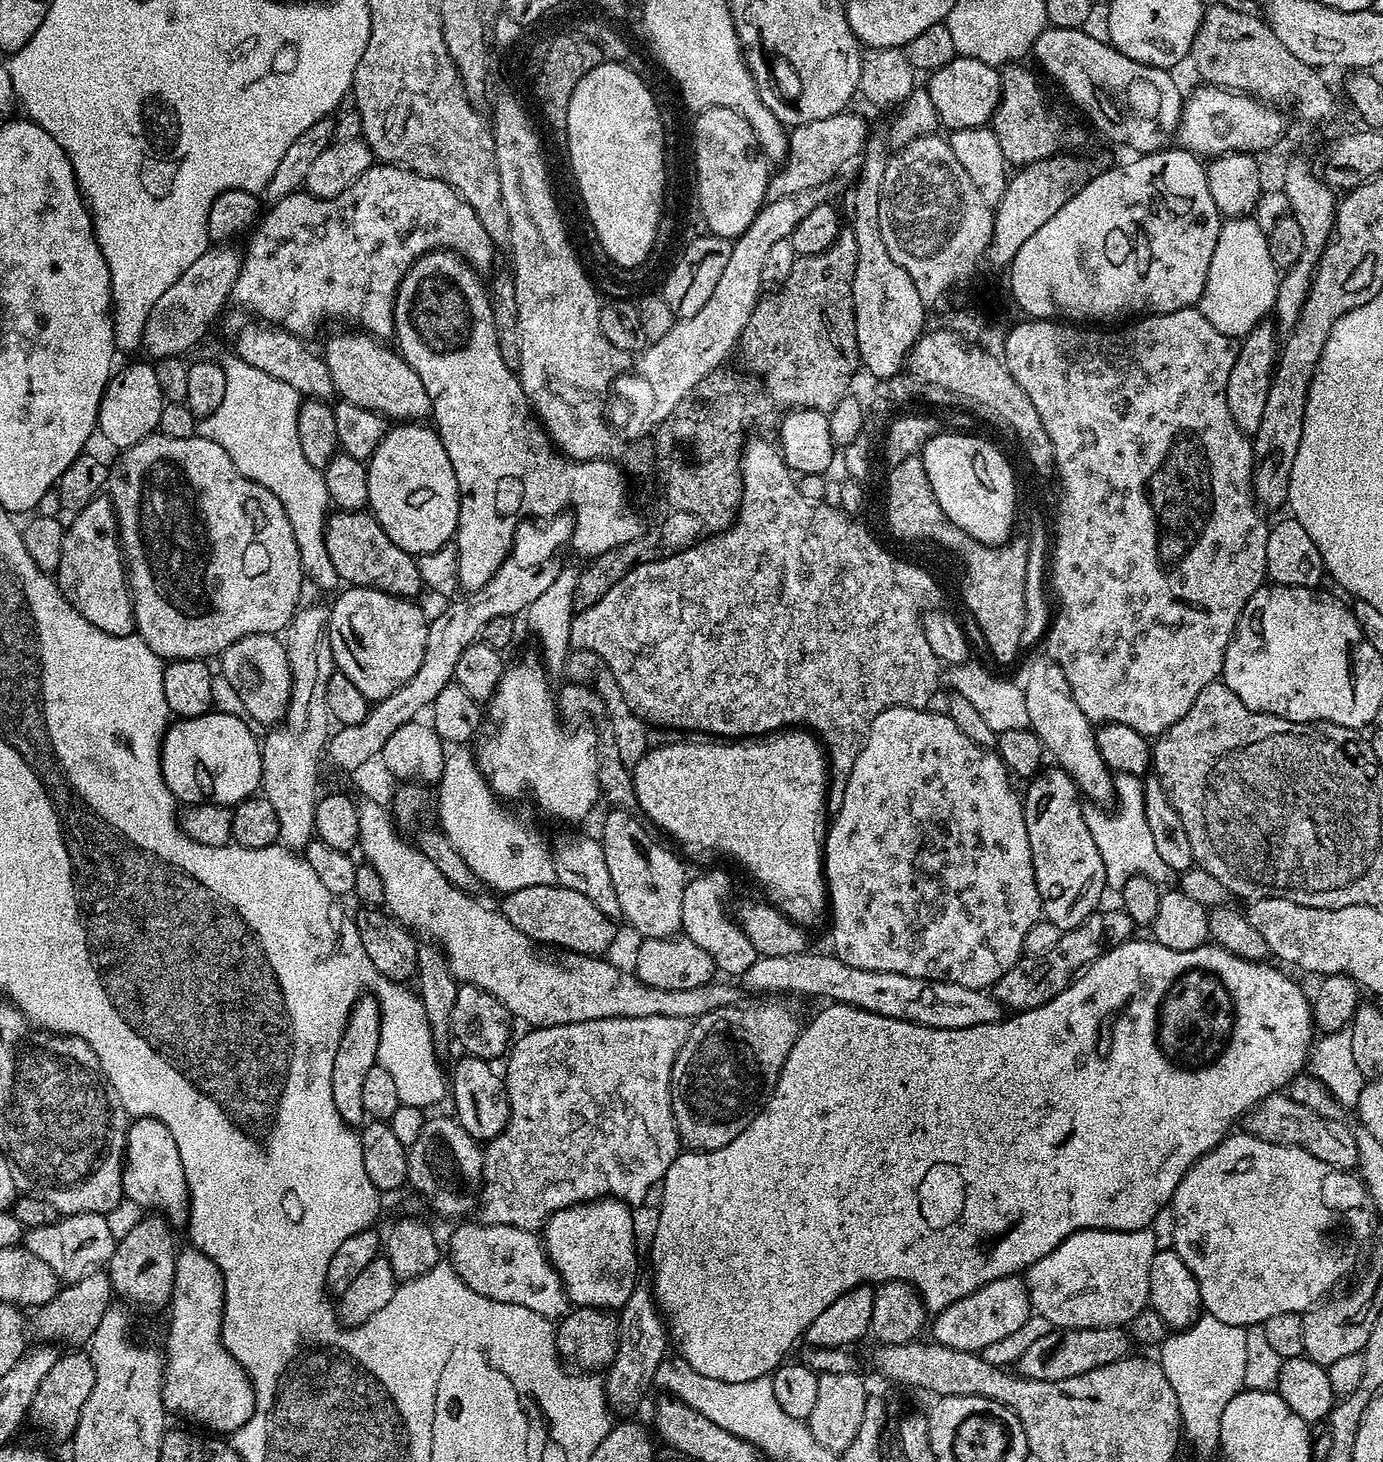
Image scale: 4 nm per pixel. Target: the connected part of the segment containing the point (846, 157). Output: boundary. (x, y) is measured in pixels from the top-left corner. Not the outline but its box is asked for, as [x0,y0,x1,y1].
[768,110,870,201]

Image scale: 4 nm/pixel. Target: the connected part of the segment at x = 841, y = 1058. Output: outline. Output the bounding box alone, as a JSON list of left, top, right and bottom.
[650,938,1314,1382]

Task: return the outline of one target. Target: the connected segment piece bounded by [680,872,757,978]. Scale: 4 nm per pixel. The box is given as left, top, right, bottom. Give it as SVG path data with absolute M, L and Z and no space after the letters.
M704 872L701 876L696 876L687 881L682 894L682 922L680 923L683 935L690 938L690 942L694 942L697 946L702 946L702 950L706 950L706 954L710 954L710 958L714 958L717 969L721 973L732 976L728 978L738 978L746 970L750 970L750 966L754 966L756 961L756 951L750 938L746 938L746 934L740 929L739 924L730 915L730 908L724 905L724 899L728 896L728 891L732 888L732 880L724 872Z

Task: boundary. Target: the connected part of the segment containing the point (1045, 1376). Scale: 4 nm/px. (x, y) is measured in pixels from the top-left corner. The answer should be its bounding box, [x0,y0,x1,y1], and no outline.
[1018,1327,1130,1382]

